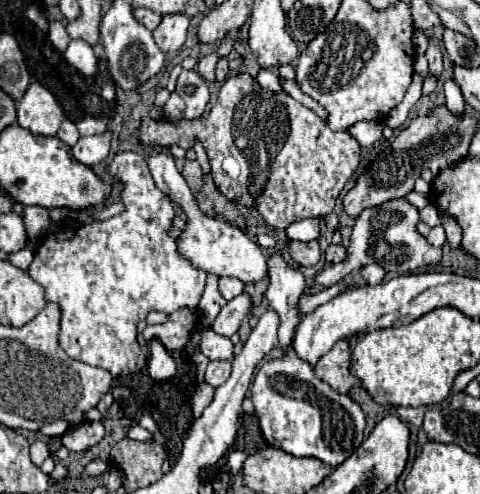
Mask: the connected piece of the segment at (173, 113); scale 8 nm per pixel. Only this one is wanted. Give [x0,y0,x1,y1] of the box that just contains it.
[163,94,185,122]

